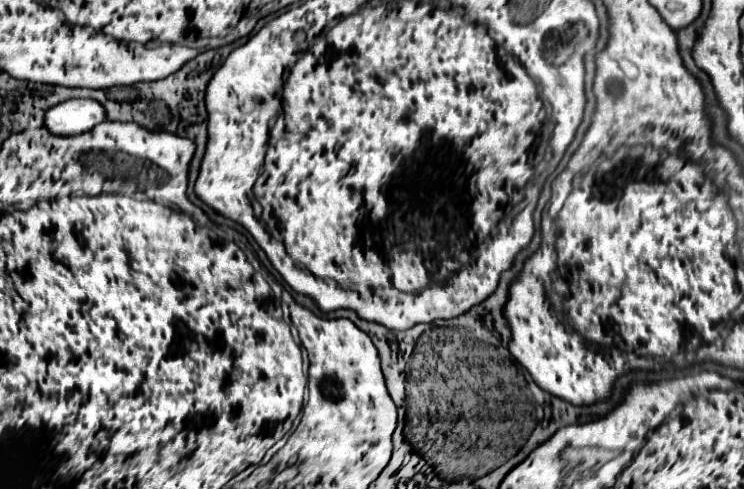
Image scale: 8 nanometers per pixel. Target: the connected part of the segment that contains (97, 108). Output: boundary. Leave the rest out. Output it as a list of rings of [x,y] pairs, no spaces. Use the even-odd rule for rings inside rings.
[[[70,99],[46,113],[46,127],[56,135],[84,133],[104,121],[104,107],[94,99]]]

